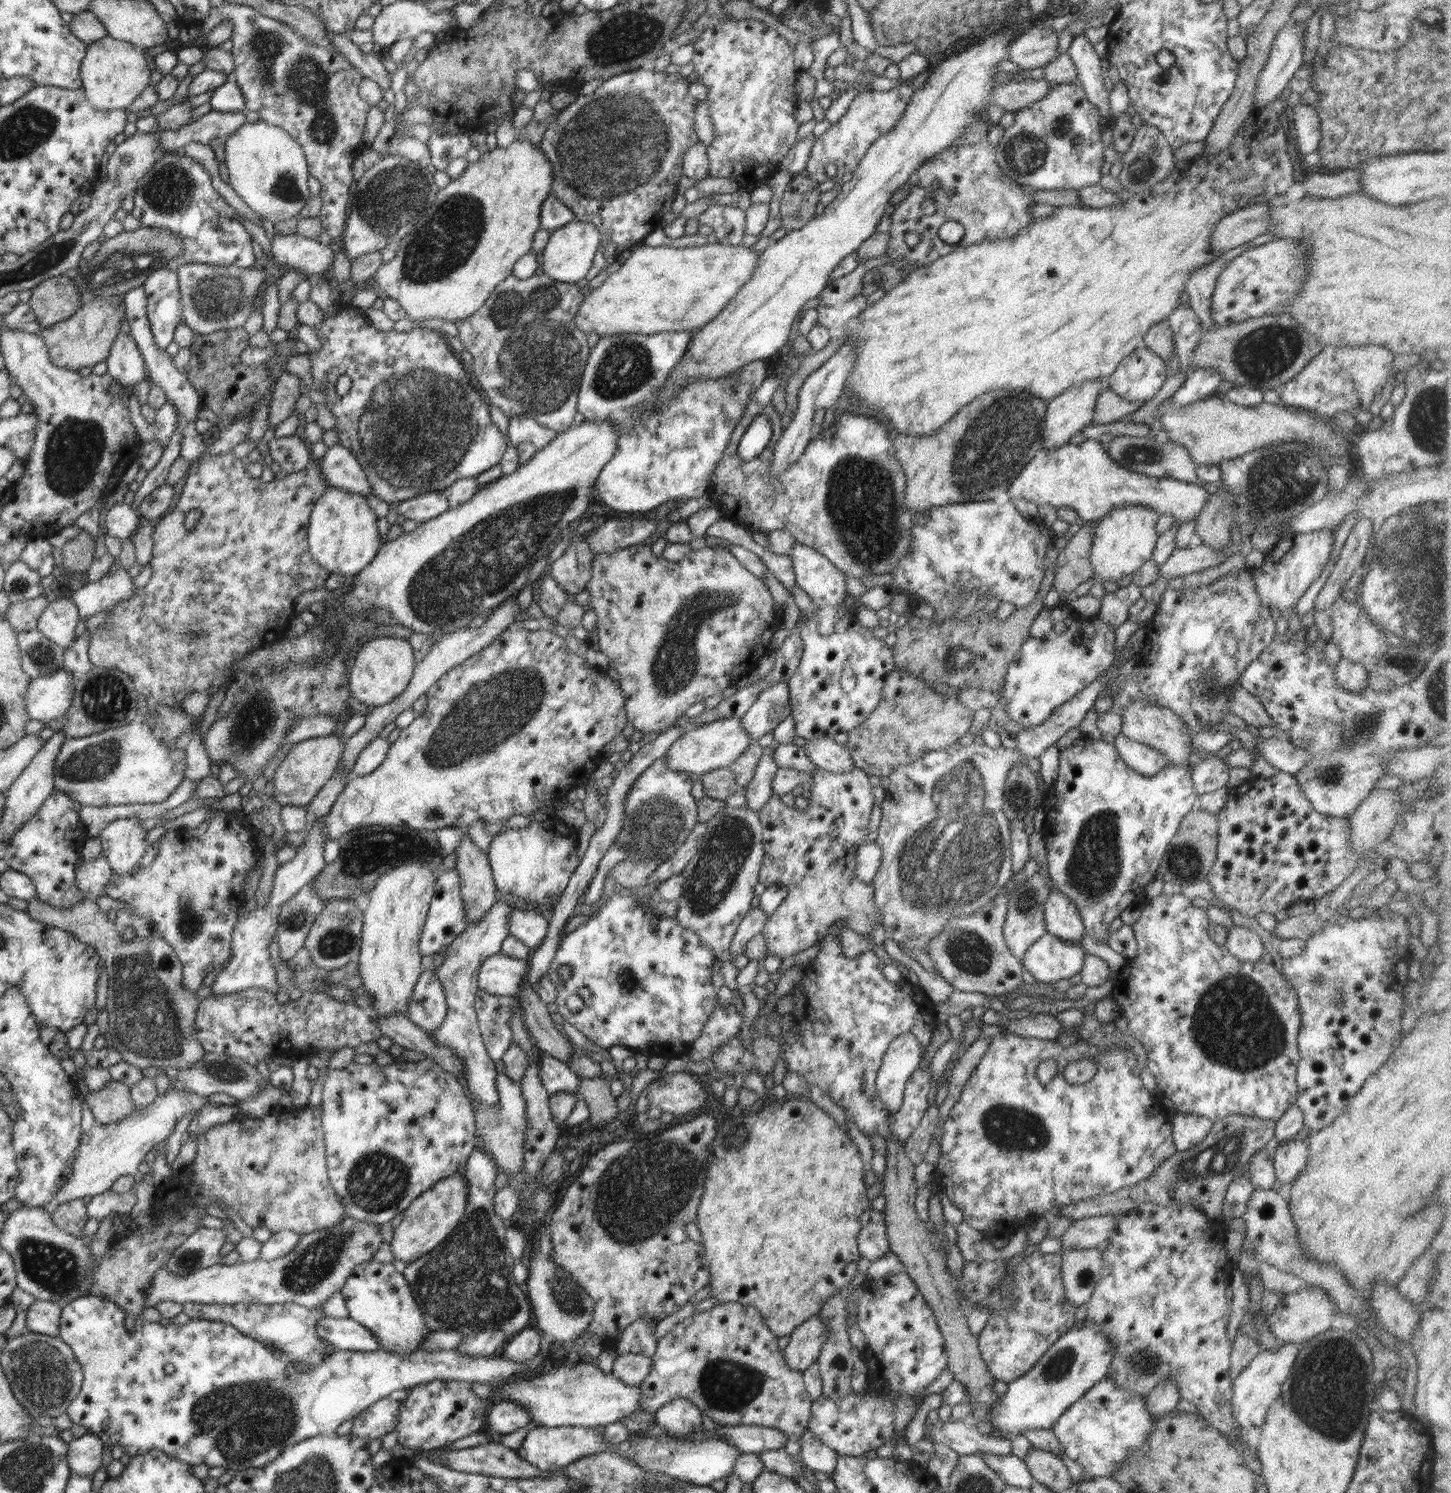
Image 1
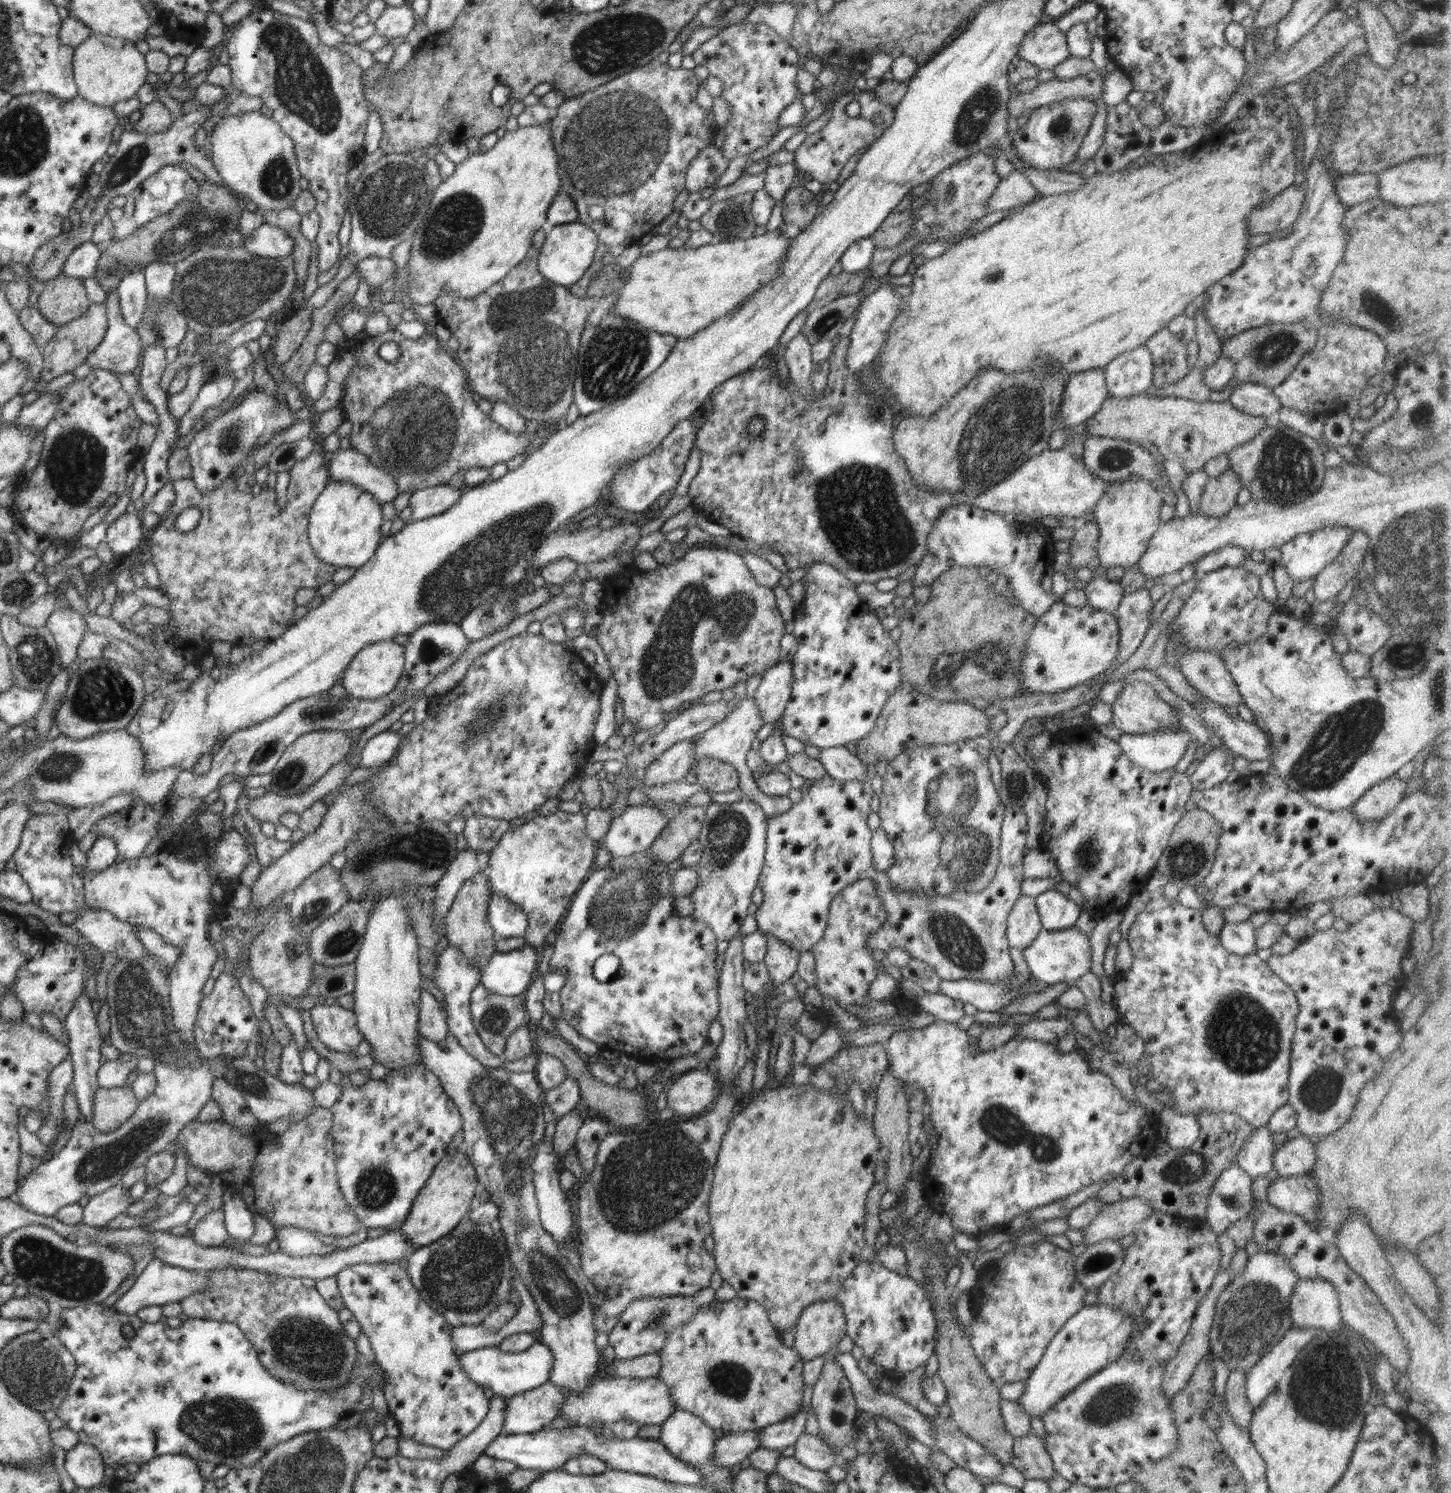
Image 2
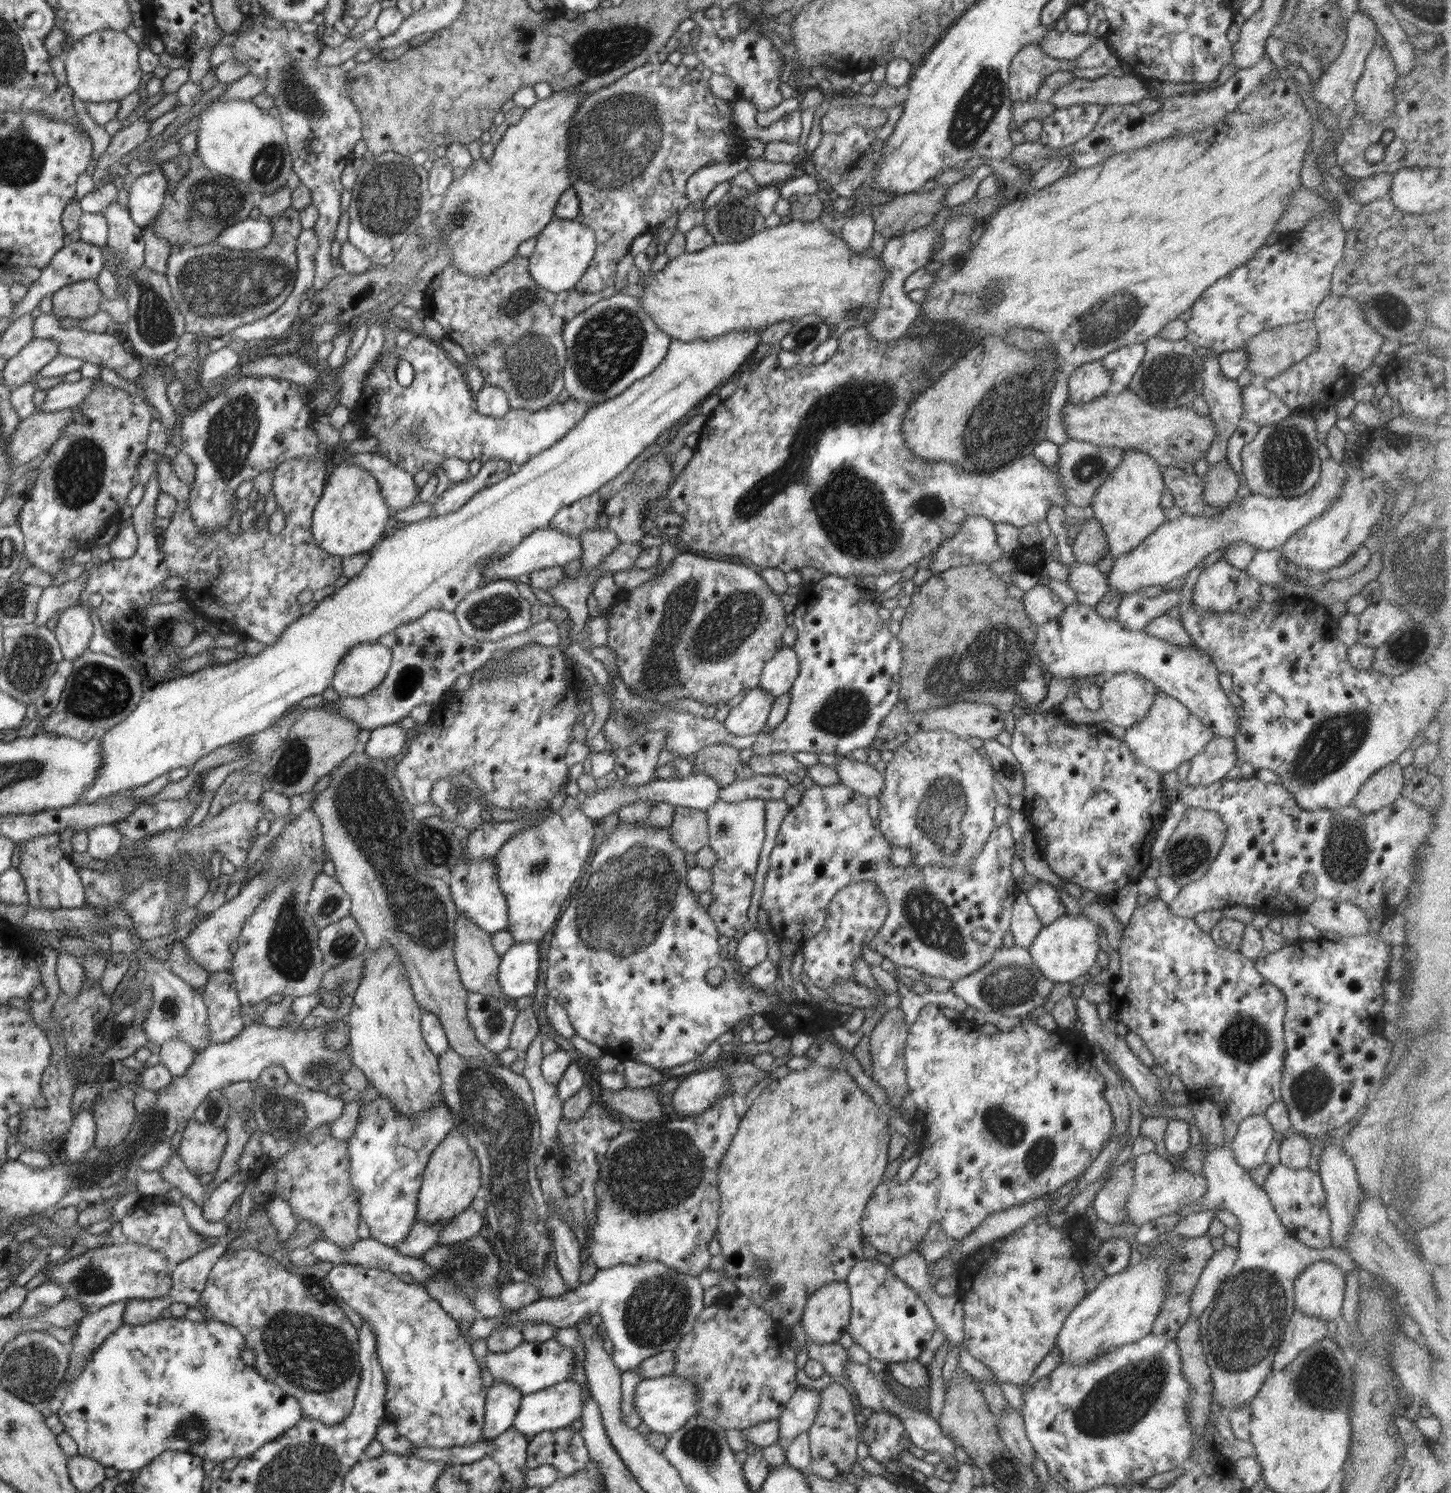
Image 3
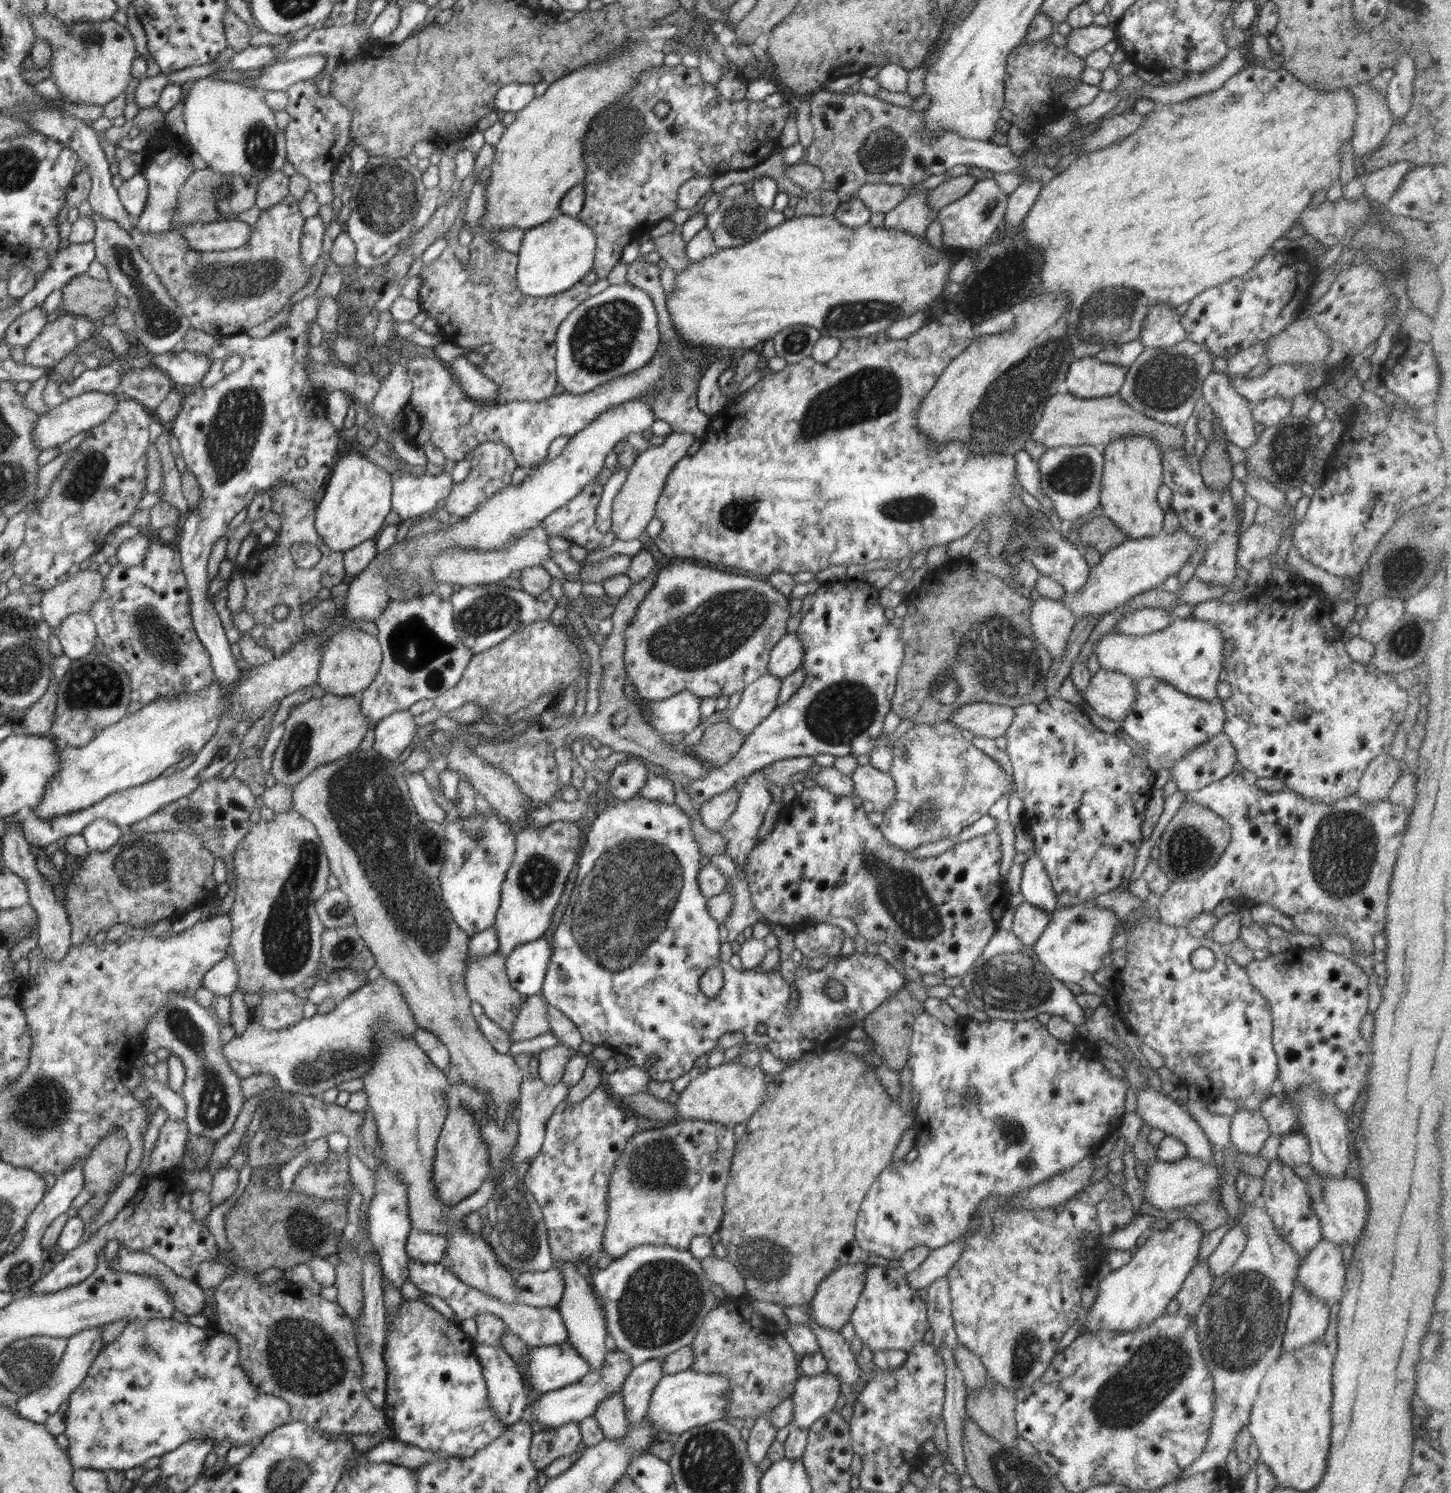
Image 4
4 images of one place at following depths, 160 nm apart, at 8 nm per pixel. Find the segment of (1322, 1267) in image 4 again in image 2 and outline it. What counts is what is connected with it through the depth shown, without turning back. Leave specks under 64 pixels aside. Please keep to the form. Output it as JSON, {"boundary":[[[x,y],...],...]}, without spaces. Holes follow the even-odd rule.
{"boundary":[[[1300,1279],[1290,1296],[1292,1327],[1332,1330],[1343,1324],[1339,1298],[1326,1279]]]}

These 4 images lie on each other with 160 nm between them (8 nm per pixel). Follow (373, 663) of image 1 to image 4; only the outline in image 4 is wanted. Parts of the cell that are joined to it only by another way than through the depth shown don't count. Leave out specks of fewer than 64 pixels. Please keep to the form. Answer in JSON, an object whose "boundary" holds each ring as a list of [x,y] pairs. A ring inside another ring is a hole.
{"boundary":[[[342,629],[331,636],[322,648],[318,686],[338,696],[359,696],[372,684],[382,666],[381,644],[364,629]]]}

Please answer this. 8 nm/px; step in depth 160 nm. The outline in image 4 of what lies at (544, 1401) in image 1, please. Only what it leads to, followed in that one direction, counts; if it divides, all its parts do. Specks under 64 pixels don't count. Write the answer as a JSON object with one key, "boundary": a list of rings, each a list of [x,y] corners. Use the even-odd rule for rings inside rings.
{"boundary":[[[688,1369],[676,1374],[667,1374],[658,1381],[652,1391],[647,1415],[658,1431],[679,1435],[696,1426],[704,1426],[717,1420],[727,1420],[731,1384],[721,1374],[706,1374]]]}

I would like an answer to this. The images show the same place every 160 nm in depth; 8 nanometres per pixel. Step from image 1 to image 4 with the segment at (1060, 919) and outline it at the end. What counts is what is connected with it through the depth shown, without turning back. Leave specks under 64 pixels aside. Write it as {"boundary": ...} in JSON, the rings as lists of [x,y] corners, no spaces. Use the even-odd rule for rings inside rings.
{"boundary":[[[1030,850],[1021,867],[1023,871],[1019,892],[1023,900],[1052,914],[1058,908],[1056,893],[1040,857]]]}

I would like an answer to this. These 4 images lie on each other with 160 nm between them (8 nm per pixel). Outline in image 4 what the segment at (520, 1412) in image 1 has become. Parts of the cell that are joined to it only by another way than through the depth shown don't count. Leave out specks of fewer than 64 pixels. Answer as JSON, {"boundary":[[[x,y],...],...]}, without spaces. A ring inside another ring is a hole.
{"boundary":[[[617,1348],[613,1352],[607,1352],[604,1364],[598,1370],[588,1371],[588,1374],[574,1384],[551,1390],[542,1394],[540,1398],[532,1399],[527,1406],[523,1420],[532,1426],[536,1424],[536,1426],[549,1426],[554,1429],[567,1422],[580,1423],[584,1418],[592,1416],[605,1398],[622,1388],[632,1372],[632,1367],[632,1361],[624,1351]]]}

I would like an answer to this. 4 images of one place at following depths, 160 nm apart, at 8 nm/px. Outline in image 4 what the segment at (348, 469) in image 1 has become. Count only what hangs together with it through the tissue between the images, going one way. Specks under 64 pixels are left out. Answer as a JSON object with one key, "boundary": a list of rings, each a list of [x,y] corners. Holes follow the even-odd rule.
{"boundary":[[[408,470],[391,475],[391,481],[392,511],[396,512],[402,520],[435,510],[436,503],[444,500],[451,493],[454,483],[448,473],[411,474]]]}

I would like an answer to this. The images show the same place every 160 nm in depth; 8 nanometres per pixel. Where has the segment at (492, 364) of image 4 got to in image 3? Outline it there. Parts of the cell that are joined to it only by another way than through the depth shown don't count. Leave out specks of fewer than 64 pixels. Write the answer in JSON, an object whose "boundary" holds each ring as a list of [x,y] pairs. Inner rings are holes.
{"boundary":[[[514,255],[504,266],[479,277],[471,277],[460,272],[454,265],[446,265],[440,274],[432,277],[423,291],[422,305],[425,317],[432,317],[442,325],[446,338],[462,346],[467,356],[468,367],[480,368],[486,383],[498,385],[506,393],[512,409],[540,410],[555,403],[564,388],[564,365],[566,345],[562,336],[564,325],[589,306],[608,298],[620,289],[606,287],[592,294],[582,294],[575,288],[564,292],[550,292],[537,286],[529,270],[529,258]],[[501,340],[500,345],[495,345]]]}

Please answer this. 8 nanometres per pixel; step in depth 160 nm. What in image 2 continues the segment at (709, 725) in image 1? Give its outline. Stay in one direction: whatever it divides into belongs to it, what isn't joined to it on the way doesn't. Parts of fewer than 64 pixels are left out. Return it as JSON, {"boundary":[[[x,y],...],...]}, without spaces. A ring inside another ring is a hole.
{"boundary":[[[745,697],[736,708],[726,715],[726,718],[718,724],[712,725],[706,732],[698,734],[694,741],[695,760],[701,758],[718,759],[722,762],[729,762],[739,774],[739,786],[743,791],[744,798],[748,801],[755,802],[764,812],[766,818],[788,812],[793,806],[792,800],[786,796],[768,796],[759,791],[755,783],[756,775],[751,772],[746,764],[747,752],[751,749],[751,744],[760,727],[765,724],[760,709],[756,706],[754,698]]]}

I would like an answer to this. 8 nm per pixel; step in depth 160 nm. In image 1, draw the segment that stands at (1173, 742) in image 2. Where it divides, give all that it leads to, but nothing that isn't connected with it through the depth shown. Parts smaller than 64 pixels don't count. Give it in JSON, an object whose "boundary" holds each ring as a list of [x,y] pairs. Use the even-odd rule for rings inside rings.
{"boundary":[[[1120,733],[1114,745],[1120,758],[1136,772],[1143,775],[1155,775],[1167,765],[1167,758],[1163,752],[1136,742]]]}

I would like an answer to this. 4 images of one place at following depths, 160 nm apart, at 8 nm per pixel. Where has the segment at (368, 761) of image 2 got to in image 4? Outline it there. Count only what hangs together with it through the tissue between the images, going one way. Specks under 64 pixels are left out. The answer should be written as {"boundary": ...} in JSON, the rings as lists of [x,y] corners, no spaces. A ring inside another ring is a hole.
{"boundary":[[[410,711],[390,713],[374,726],[373,749],[380,756],[395,762],[397,762],[398,756],[412,744],[418,728]]]}

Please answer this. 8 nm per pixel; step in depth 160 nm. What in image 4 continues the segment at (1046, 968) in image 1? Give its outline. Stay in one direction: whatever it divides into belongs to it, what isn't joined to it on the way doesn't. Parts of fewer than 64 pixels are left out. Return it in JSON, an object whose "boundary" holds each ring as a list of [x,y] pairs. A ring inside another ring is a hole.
{"boundary":[[[1085,903],[1056,908],[1050,917],[1048,926],[1033,944],[1037,957],[1063,983],[1076,982],[1083,988],[1084,993],[1104,997],[1106,989],[1102,989],[1093,976],[1103,965],[1102,960],[1106,953],[1112,950],[1112,938],[1117,932],[1123,932],[1120,918],[1110,909],[1100,906],[1088,908]]]}

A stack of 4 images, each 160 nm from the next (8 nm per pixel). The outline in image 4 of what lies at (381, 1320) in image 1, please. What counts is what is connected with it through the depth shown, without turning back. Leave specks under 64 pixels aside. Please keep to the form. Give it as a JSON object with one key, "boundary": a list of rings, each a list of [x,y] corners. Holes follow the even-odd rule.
{"boundary":[[[402,1300],[383,1352],[387,1366],[387,1391],[382,1409],[393,1437],[425,1451],[439,1452],[443,1456],[474,1456],[500,1438],[507,1426],[498,1418],[489,1401],[483,1368],[473,1351],[472,1339],[455,1320],[444,1318],[424,1301]]]}

